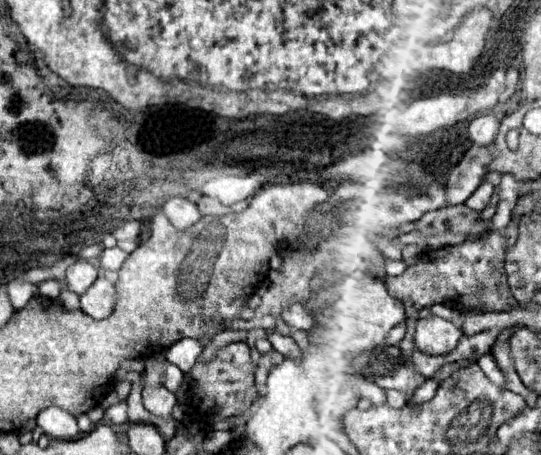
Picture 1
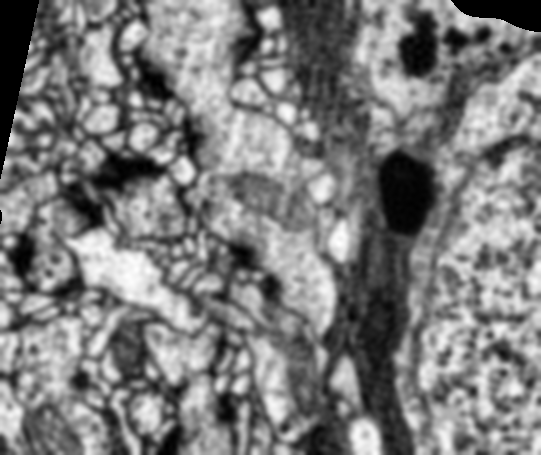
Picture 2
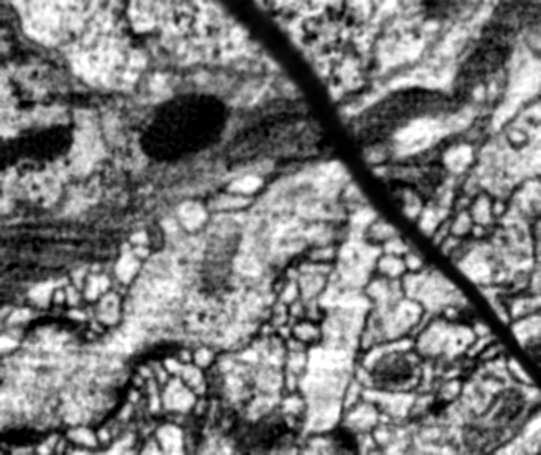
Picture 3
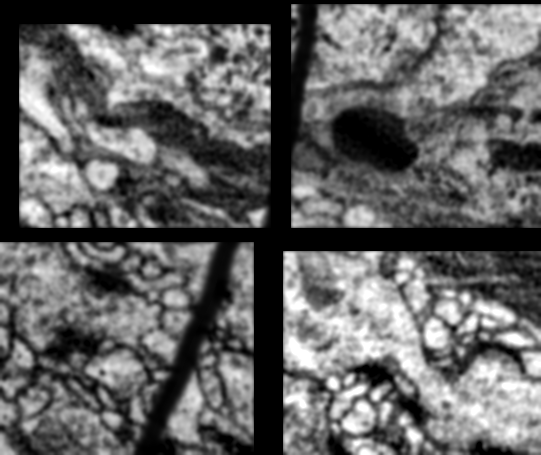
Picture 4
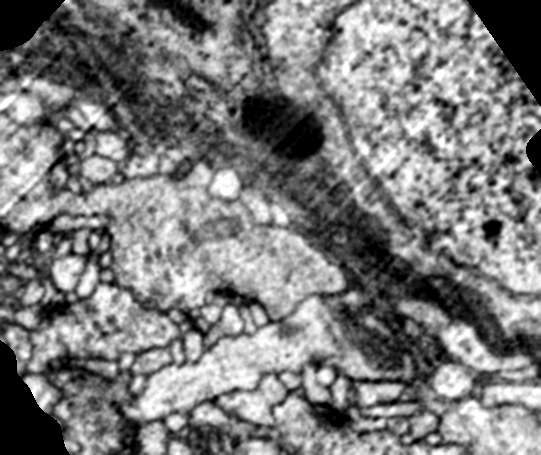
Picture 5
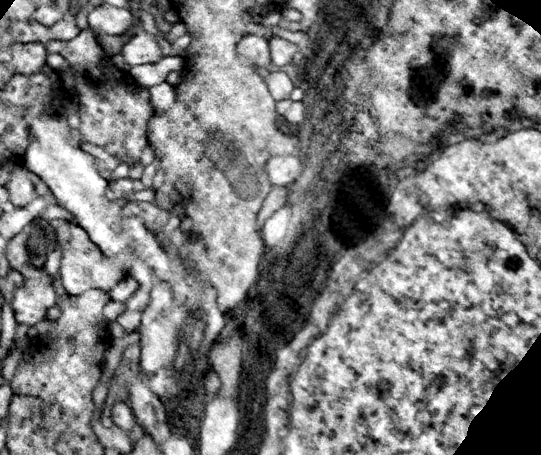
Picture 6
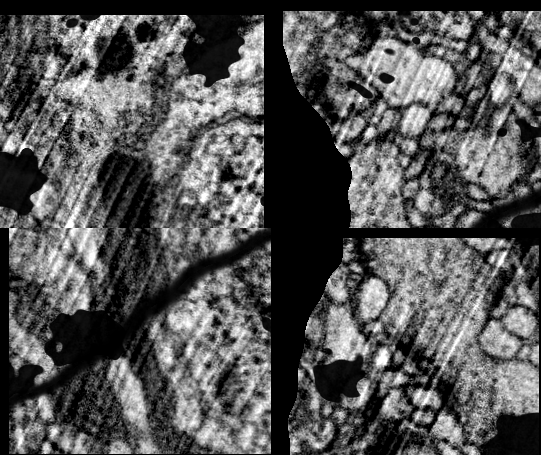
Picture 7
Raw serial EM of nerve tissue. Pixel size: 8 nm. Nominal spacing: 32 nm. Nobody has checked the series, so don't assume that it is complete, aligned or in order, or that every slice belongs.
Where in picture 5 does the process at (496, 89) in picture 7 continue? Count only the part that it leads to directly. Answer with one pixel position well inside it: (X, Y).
(231, 323)

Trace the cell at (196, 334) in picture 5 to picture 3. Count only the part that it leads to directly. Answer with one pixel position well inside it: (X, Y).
(304, 331)

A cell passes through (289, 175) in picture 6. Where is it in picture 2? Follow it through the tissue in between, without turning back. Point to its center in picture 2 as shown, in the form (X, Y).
(321, 189)

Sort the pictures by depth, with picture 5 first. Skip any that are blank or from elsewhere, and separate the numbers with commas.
5, 4, 3, 6, 2, 1, 7

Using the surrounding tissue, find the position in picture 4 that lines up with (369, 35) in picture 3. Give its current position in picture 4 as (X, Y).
(198, 48)

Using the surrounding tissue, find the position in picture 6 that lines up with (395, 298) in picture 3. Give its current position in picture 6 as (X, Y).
(96, 278)

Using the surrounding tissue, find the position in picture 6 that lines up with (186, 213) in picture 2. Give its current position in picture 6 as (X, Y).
(147, 139)

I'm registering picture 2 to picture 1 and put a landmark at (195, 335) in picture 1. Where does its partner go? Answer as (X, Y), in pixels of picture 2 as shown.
(199, 185)

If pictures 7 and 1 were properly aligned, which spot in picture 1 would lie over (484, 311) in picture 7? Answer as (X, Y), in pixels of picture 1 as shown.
(70, 312)

